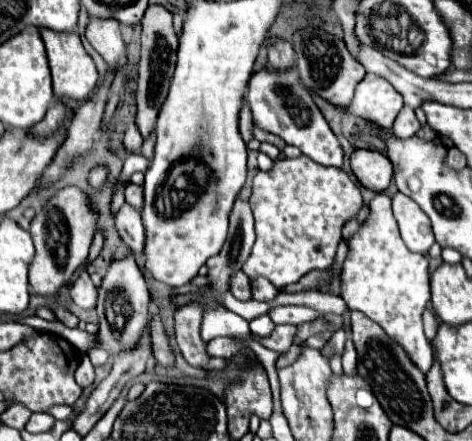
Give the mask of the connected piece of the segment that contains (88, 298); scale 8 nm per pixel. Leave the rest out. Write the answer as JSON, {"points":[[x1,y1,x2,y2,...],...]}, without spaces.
{"points":[[83,273,71,287,71,299,81,309,93,309,97,305,97,291,99,289,89,279,89,273]]}

